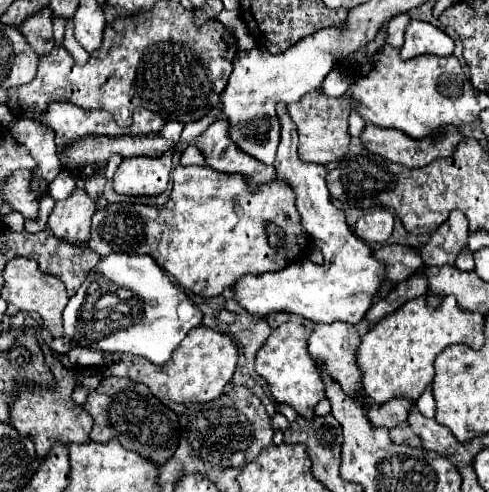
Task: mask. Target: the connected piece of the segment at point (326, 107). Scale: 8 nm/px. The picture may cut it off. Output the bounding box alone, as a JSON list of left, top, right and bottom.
[288,91,352,165]

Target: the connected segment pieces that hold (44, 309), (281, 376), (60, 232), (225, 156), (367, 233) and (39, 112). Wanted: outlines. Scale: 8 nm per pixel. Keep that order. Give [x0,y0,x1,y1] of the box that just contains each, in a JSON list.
[[2,257,68,337],[256,321,324,419],[48,189,96,243],[196,119,276,185],[354,209,394,243],[6,1,236,127]]

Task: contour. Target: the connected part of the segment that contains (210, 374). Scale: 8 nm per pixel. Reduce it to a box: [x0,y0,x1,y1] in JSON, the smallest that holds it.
[106,327,238,413]

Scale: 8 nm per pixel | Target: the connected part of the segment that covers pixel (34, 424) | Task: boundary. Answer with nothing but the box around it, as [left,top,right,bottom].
[10,345,92,457]

